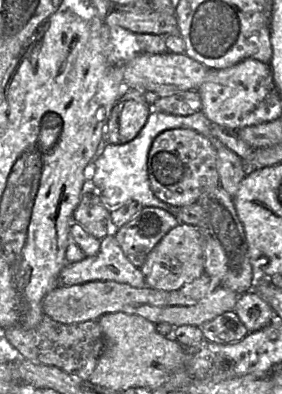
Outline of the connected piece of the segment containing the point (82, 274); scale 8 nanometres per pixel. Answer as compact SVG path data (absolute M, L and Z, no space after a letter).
M115 236L100 240L96 255L67 263L59 273L58 286L83 284L90 281L115 281L135 288L146 286L140 268L135 267L123 253Z

